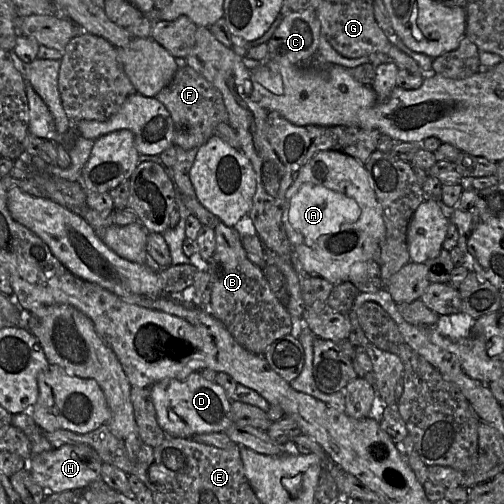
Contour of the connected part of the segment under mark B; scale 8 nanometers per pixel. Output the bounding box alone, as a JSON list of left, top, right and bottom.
[204,222,292,355]

